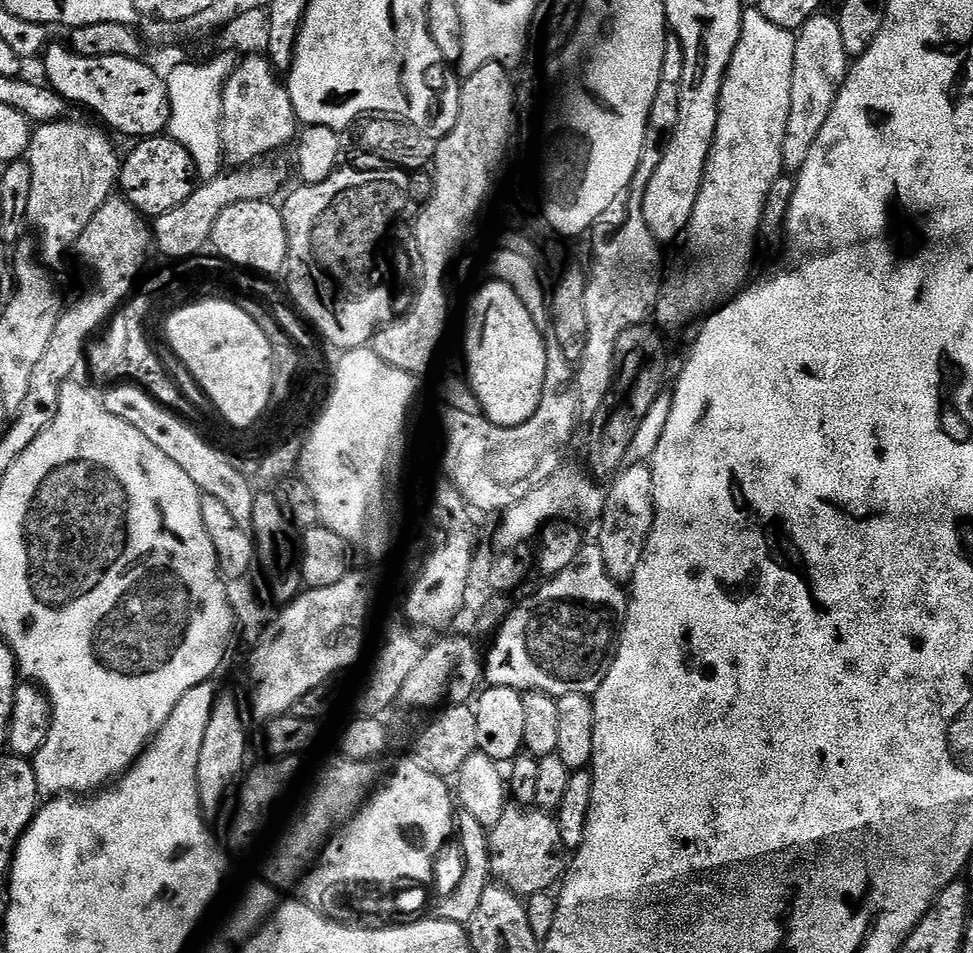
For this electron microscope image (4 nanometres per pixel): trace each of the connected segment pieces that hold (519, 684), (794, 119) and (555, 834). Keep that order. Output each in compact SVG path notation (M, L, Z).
M588 559L551 577L529 604L513 607L501 621L494 632L496 641L486 652L486 680L491 687L513 688L521 694L541 692L553 698L596 698L604 683L613 679L622 637L630 624L630 596L628 600L621 581L608 572L603 559Z
M824 15L811 16L796 36L792 106L788 119L788 136L784 139L784 166L792 174L799 173L811 154L850 71L850 57L846 42L842 42L839 19L835 15Z
M544 810L519 811L513 811L491 837L491 871L500 875L499 883L503 887L521 898L551 893L566 876L564 832L560 829L559 822L554 817L547 816Z

